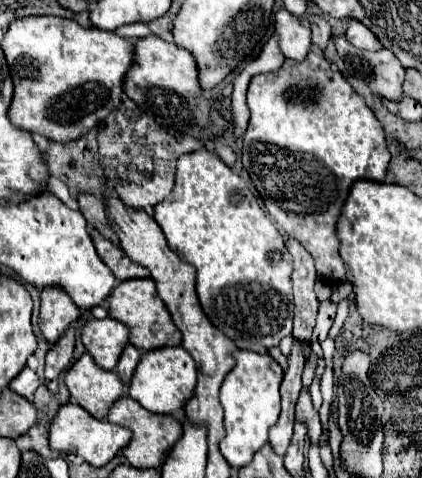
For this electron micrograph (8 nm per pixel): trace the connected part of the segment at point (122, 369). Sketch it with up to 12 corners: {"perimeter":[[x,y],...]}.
{"perimeter":[[126,345],[116,365],[116,373],[124,385],[130,383],[140,349]]}

